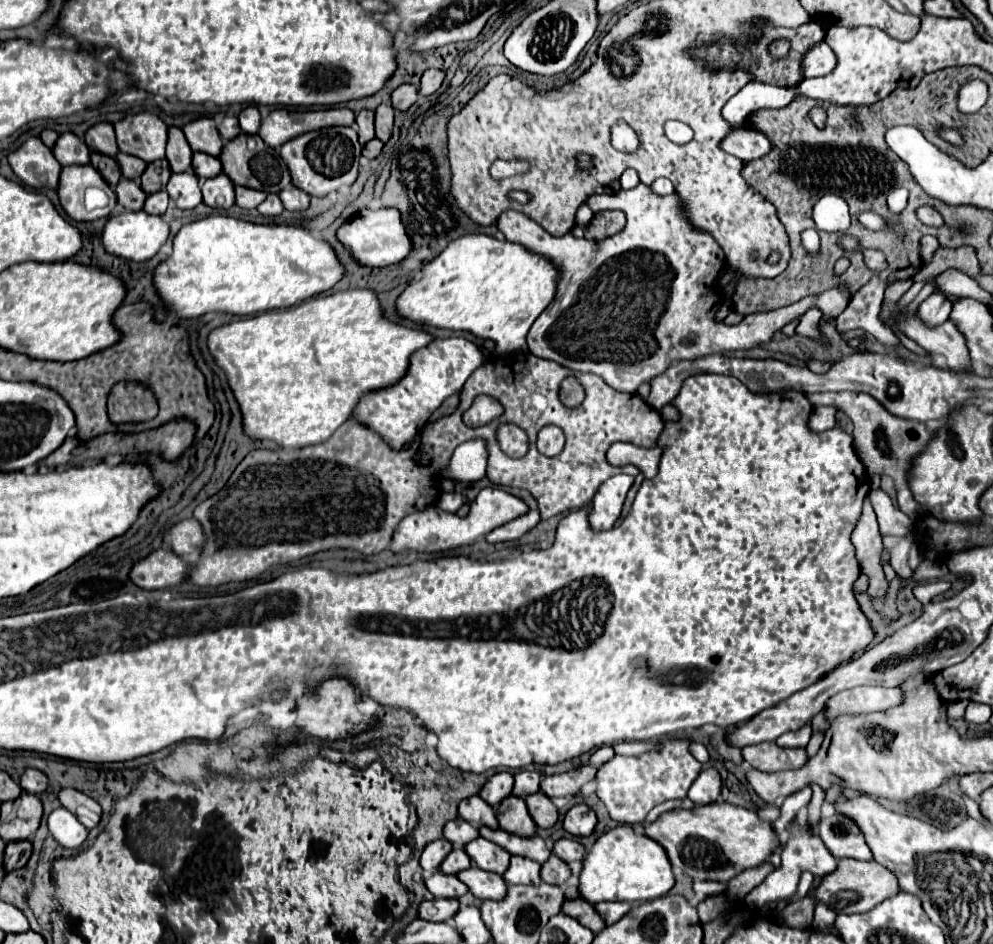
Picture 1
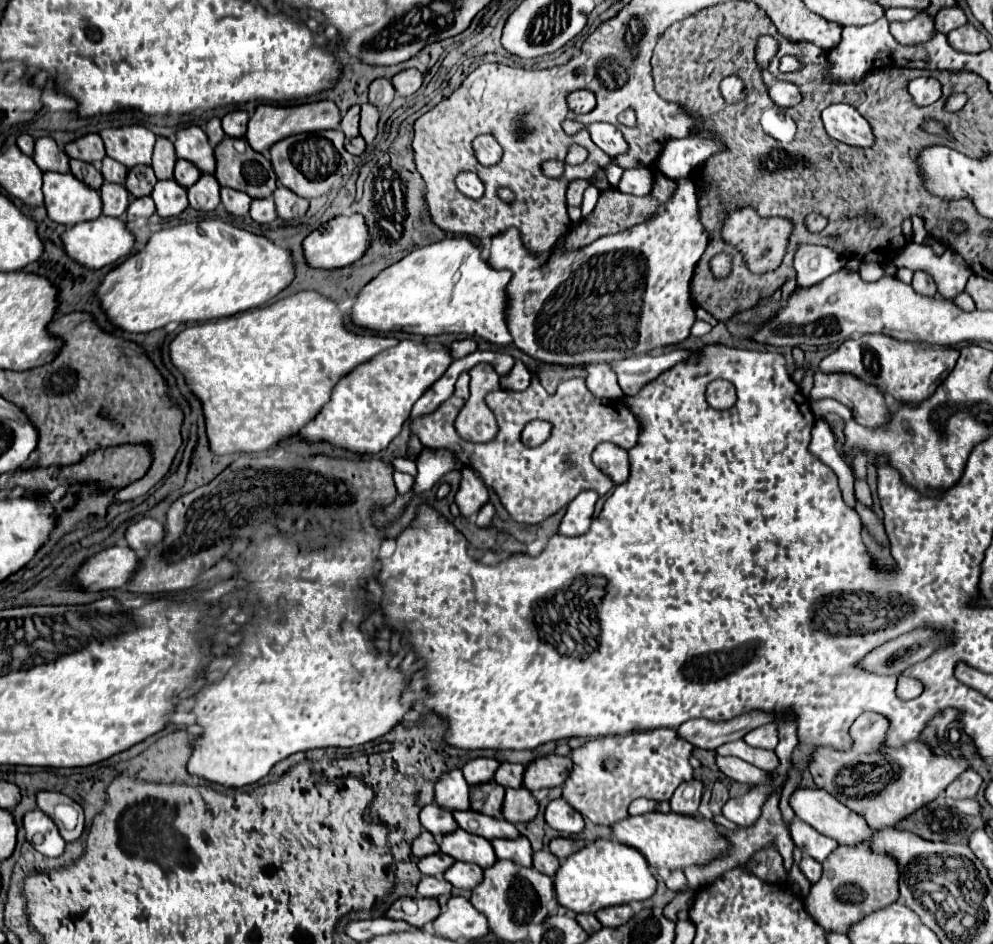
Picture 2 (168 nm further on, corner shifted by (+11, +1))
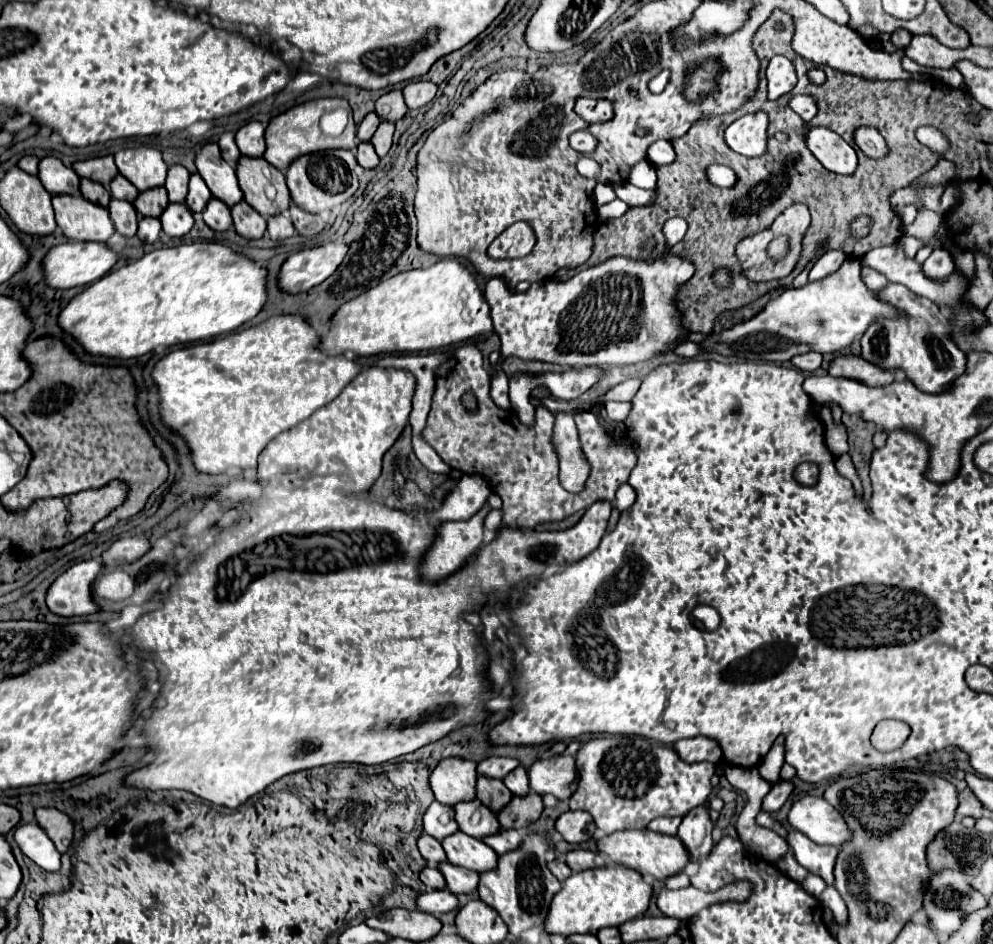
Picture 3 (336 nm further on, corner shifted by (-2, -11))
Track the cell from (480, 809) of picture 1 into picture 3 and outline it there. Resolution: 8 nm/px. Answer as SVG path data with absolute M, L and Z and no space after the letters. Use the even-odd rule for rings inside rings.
M461 757L443 759L431 773L431 791L435 799L447 805L475 797L477 763Z

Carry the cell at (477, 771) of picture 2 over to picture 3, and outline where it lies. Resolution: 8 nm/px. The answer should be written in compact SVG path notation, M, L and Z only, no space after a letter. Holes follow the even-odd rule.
M487 757L479 763L477 773L491 775L495 779L503 779L509 771L513 771L519 765L519 759L513 757Z

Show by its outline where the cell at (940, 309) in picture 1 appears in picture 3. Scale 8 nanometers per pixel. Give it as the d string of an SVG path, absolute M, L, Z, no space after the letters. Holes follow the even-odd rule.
M935 247L923 263L923 273L929 279L947 279L951 269L955 269L953 257L947 249L941 249L941 247Z

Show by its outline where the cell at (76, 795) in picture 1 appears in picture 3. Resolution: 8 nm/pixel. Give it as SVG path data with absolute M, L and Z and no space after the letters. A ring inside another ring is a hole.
M35 809L35 821L43 831L51 837L57 851L65 853L69 849L69 843L73 839L73 823L67 815L63 815L57 809Z

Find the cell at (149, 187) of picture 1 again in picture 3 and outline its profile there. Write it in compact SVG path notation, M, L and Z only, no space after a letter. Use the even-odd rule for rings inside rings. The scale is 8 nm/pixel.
M163 187L139 193L139 197L133 201L133 207L143 217L159 217L167 209L167 191Z

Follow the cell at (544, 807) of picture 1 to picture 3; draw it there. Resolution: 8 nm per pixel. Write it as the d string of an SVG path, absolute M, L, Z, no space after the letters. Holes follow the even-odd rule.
M529 793L525 797L513 795L511 801L499 811L497 819L503 829L525 829L539 819L543 811L543 801L537 793Z

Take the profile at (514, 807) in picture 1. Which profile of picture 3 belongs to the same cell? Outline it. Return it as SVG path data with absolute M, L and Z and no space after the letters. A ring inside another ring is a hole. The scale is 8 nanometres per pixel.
M485 775L477 777L475 791L477 791L477 797L481 799L481 803L491 807L495 813L499 811L499 807L503 803L507 803L511 799L511 791L505 787L505 783L501 779L485 777Z

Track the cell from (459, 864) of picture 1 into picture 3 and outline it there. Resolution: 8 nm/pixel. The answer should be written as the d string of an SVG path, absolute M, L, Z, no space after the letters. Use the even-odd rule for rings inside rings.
M425 867L421 873L419 873L419 879L423 881L425 887L429 889L443 889L445 887L445 879L443 875L439 875L439 871L435 867Z

